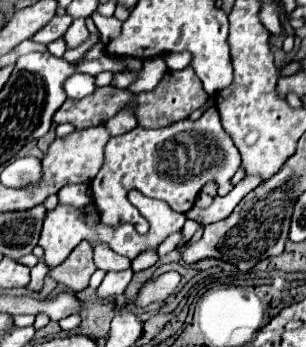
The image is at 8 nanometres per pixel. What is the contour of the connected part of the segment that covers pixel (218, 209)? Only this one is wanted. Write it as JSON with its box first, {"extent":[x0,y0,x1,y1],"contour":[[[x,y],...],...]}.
{"extent":[186,178,260,224],"contour":[[[244,178],[244,180],[240,180],[226,196],[216,196],[214,198],[214,202],[208,206],[208,208],[192,208],[192,210],[188,210],[186,212],[186,216],[188,218],[196,218],[196,220],[200,220],[202,224],[210,224],[210,222],[216,222],[216,220],[222,220],[222,218],[226,218],[228,214],[232,214],[232,210],[236,208],[236,204],[252,190],[252,188],[256,188],[260,182],[256,180],[256,178]]]}

